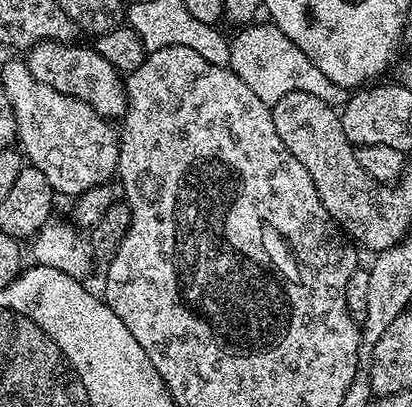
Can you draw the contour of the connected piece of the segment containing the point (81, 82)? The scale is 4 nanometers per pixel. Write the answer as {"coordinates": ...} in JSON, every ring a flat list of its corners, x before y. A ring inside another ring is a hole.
{"coordinates":[[41,41,30,46,24,53,28,71,32,71,32,75,36,75,40,83,48,83,48,87,56,87,56,91,88,103,104,118,125,118,126,82,123,74,118,72,112,63,108,63,108,60,104,59,94,47,85,49,78,44,65,41]]}

